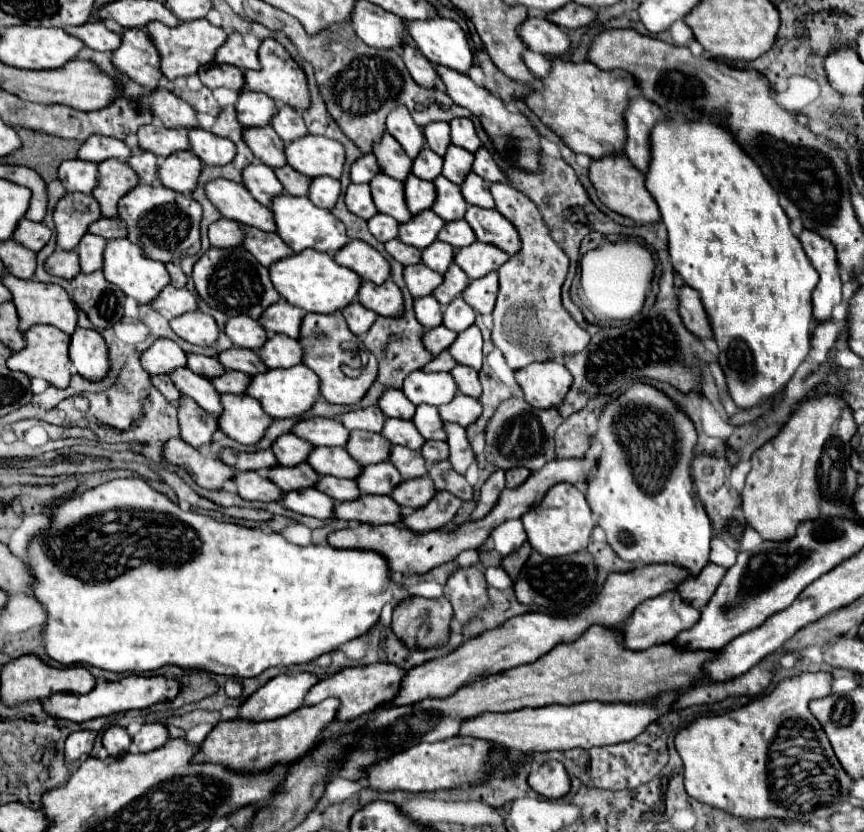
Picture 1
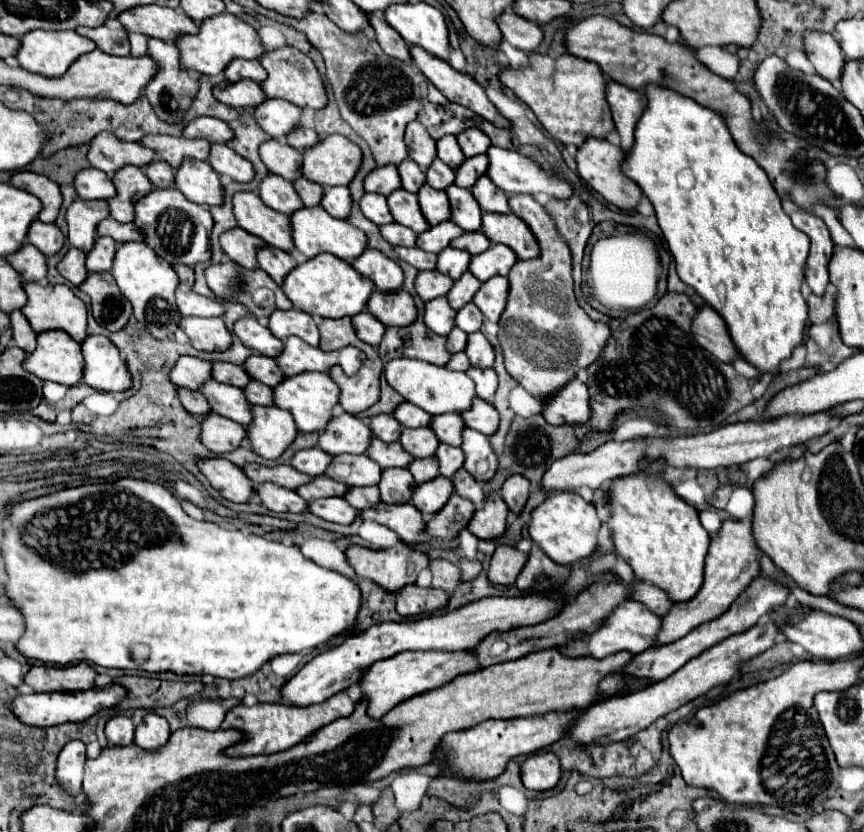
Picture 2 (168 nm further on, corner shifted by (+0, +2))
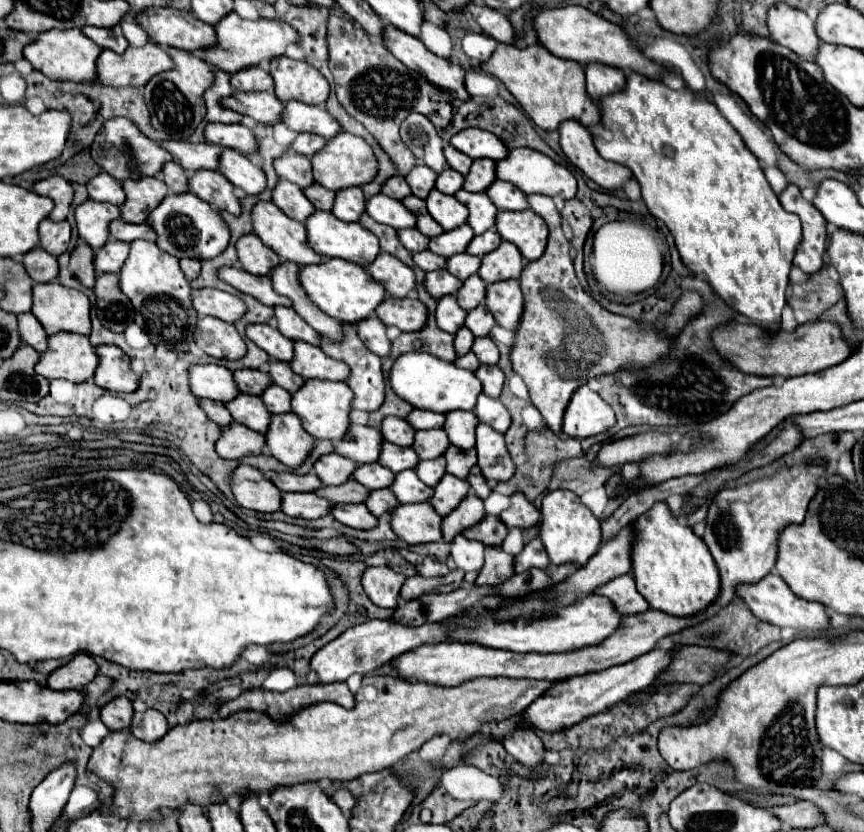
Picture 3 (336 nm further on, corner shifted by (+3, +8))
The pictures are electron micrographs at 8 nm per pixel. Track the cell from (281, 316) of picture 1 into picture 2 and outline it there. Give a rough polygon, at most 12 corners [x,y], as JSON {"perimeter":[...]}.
{"perimeter":[[274,311],[268,327],[278,339],[296,335],[318,345],[312,315]]}

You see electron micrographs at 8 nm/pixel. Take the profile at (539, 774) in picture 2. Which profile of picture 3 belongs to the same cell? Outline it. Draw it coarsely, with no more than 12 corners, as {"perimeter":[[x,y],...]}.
{"perimeter":[[519,727],[501,739],[505,751],[527,767],[541,765],[543,743]]}

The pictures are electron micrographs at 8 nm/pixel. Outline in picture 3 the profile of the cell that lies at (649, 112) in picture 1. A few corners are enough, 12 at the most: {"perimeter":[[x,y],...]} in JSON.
{"perimeter":[[587,63],[587,93],[595,101],[621,91],[625,73]]}

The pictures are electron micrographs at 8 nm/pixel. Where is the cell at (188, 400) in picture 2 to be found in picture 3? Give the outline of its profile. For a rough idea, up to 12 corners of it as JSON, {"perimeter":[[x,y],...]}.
{"perimeter":[[199,399],[207,417],[219,427],[231,425],[231,413],[223,403]]}

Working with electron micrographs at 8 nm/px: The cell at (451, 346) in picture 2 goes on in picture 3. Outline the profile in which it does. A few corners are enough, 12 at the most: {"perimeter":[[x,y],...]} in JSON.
{"perimeter":[[467,327],[455,333],[457,355],[469,353],[475,335]]}

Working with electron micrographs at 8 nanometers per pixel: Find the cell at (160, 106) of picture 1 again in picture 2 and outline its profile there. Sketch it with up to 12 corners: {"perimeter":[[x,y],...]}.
{"perimeter":[[196,117],[184,137],[206,137],[210,143],[226,143],[232,129],[216,117]]}

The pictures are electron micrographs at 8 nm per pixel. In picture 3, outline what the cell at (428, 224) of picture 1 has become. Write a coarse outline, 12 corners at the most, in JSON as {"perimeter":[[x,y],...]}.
{"perimeter":[[469,225],[429,241],[429,249],[445,259],[465,253],[475,237]]}

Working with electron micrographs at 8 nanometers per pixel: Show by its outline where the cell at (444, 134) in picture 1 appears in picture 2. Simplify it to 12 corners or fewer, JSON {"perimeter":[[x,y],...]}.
{"perimeter":[[456,137],[436,141],[438,159],[456,169],[464,159]]}

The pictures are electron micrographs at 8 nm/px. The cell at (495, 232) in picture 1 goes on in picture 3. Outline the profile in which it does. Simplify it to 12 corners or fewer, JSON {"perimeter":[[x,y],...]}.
{"perimeter":[[531,209],[501,211],[495,229],[527,261],[545,251],[547,223]]}

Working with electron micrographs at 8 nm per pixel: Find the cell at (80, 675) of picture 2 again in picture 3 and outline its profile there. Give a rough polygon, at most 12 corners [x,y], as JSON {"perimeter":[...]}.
{"perimeter":[[77,653],[49,675],[55,691],[81,689],[99,667],[87,653]]}

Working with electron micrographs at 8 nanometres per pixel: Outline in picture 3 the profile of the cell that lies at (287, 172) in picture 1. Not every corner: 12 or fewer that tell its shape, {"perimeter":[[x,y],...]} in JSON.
{"perimeter":[[317,183],[303,193],[319,211],[331,211],[335,191]]}

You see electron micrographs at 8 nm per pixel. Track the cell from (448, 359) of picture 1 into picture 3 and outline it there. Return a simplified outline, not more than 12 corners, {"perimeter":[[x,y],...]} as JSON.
{"perimeter":[[473,351],[457,357],[455,365],[475,371],[481,363]]}

